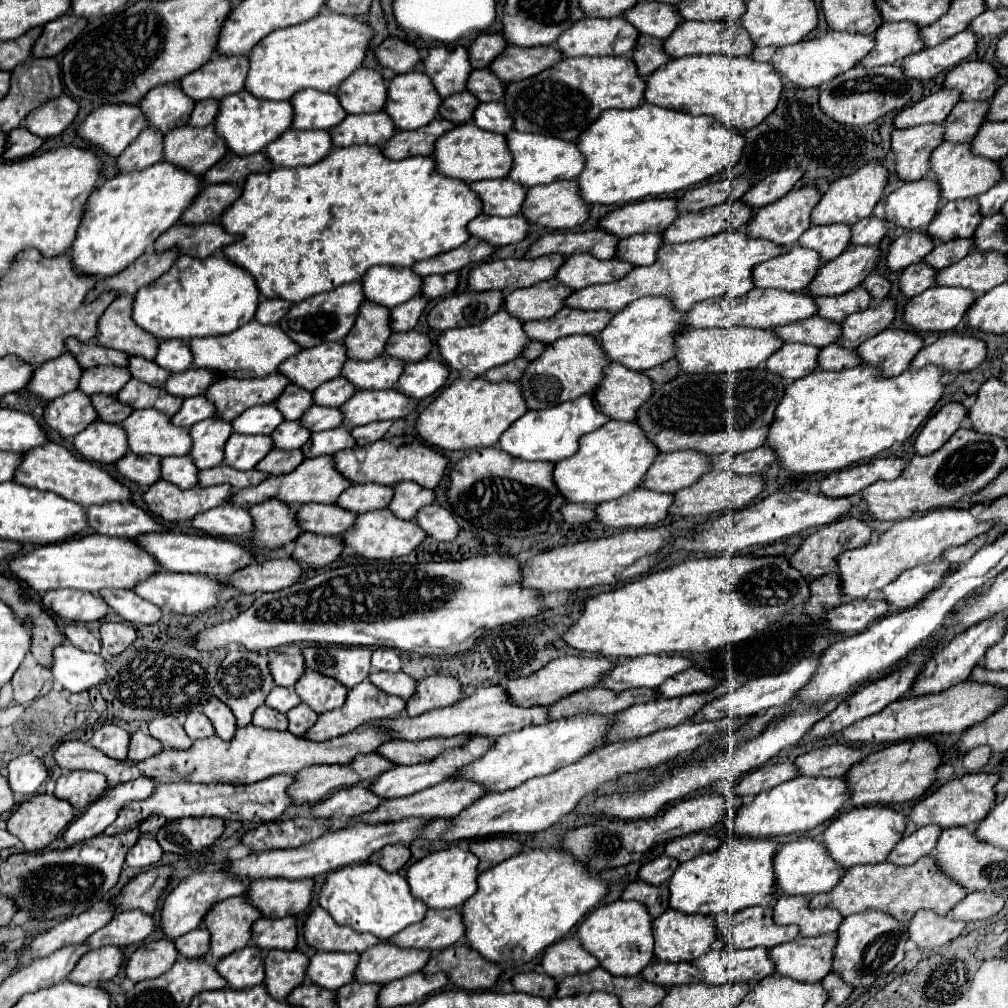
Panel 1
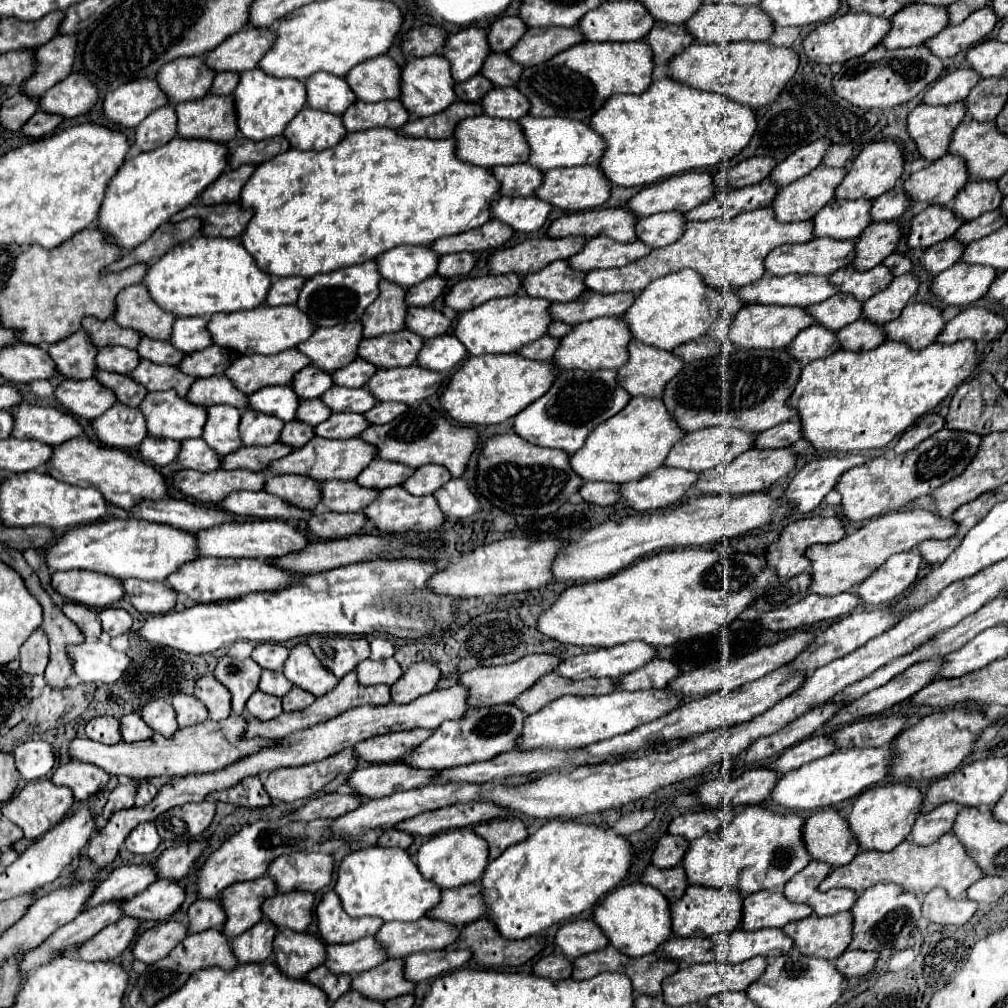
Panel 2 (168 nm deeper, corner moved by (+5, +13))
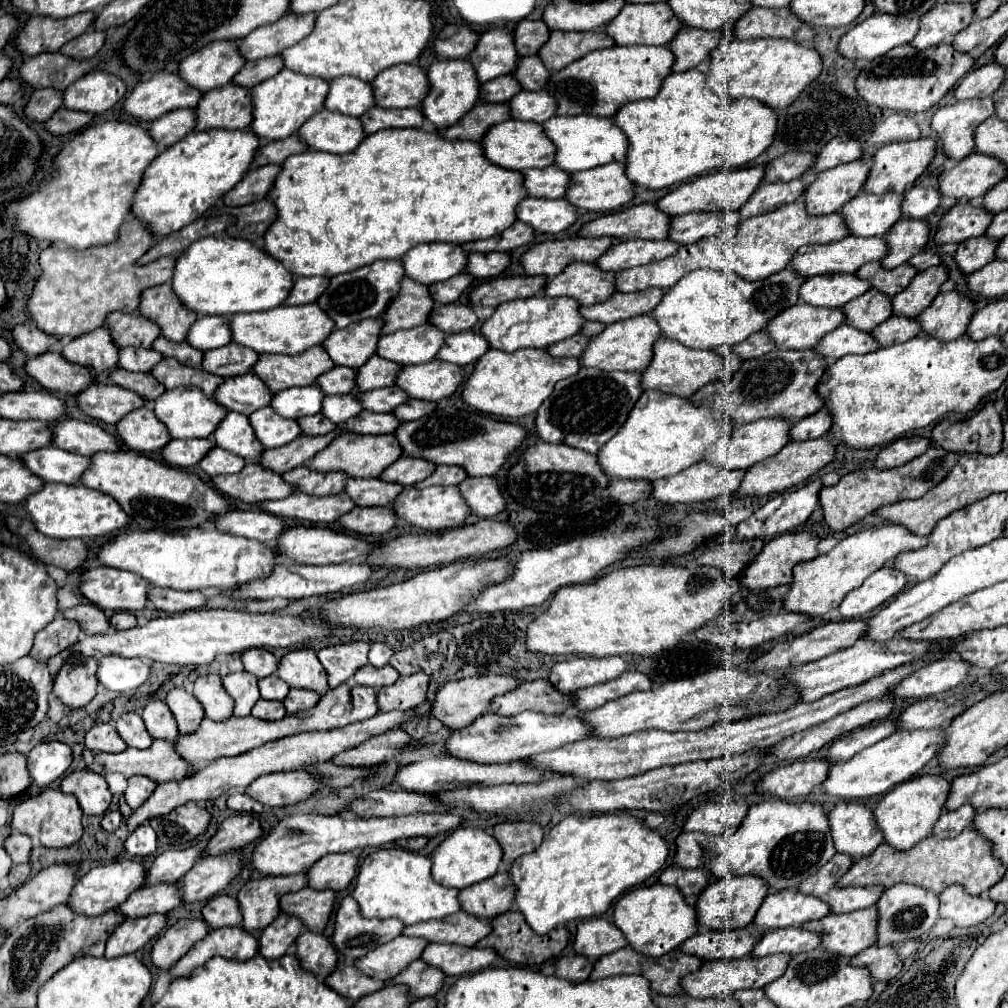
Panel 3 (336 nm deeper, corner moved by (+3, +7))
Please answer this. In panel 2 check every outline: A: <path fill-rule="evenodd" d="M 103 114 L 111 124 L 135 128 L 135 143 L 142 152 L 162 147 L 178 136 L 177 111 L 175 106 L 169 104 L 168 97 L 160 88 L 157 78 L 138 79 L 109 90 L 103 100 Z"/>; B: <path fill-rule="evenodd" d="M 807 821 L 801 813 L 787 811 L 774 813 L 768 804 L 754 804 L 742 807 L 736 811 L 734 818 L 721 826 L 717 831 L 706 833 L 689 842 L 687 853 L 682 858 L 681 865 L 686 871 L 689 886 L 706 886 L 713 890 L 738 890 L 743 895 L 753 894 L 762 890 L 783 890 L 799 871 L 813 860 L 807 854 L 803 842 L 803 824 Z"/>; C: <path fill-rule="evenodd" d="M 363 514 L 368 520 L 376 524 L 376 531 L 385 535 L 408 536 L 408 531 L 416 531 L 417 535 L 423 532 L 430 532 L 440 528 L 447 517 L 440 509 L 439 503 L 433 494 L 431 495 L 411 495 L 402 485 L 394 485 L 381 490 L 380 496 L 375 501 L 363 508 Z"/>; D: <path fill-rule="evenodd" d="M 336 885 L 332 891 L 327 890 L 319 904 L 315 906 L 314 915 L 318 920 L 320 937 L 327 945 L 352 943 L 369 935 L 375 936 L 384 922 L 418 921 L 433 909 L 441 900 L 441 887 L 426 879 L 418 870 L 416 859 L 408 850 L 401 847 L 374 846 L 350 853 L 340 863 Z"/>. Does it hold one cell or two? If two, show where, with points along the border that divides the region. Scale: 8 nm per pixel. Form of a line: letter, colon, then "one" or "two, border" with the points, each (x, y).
A: two, border (168, 104), (162, 105), (150, 112), (135, 128)
B: one
C: one
D: two, border (333, 889), (338, 895), (343, 909), (348, 914), (352, 916), (373, 915), (384, 921)

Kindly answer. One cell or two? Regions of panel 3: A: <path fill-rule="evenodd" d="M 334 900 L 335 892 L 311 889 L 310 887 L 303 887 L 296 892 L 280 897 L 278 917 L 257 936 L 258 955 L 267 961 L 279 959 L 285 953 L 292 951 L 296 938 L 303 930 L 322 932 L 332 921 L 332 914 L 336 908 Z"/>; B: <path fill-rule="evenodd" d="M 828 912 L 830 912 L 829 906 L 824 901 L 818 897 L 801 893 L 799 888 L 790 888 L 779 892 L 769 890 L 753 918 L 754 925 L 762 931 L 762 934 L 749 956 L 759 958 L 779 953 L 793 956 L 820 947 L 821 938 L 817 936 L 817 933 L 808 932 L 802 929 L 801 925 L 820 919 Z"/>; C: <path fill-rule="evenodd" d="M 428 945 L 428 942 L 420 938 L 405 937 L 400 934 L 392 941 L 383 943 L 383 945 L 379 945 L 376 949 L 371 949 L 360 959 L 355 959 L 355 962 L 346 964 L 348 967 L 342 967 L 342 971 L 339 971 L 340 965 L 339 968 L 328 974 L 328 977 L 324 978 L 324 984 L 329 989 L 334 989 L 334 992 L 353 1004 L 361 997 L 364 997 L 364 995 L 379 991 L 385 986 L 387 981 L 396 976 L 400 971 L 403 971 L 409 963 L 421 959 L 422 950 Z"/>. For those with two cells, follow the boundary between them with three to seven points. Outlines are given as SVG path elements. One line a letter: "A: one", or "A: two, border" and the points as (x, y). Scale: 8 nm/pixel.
A: two, border (280, 912), (295, 916), (305, 929)
B: two, border (800, 927), (790, 925), (766, 929), (762, 932)
C: two, border (352, 963), (363, 974), (382, 980), (385, 983)

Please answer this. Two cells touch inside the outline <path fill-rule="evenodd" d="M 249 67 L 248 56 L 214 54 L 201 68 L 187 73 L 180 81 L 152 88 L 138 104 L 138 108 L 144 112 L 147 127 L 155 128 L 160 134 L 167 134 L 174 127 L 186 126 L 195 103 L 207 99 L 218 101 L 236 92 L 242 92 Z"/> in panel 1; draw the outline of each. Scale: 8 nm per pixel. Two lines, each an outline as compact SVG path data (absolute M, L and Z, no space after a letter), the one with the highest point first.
M212 55L201 68L187 73L178 81L181 89L192 102L234 95L244 90L249 71L248 56Z
M175 82L152 88L140 100L138 108L144 112L147 127L155 128L160 134L167 134L174 127L186 126L195 103Z

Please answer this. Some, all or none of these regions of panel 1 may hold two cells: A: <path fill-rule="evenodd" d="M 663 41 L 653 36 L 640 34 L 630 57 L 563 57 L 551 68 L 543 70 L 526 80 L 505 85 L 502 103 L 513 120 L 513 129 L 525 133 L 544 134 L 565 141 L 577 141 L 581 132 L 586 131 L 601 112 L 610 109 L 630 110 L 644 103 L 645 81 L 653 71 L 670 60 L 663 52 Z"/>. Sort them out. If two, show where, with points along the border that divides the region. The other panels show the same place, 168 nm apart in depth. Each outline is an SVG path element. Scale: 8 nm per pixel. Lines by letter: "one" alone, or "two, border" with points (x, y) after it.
A: two, border (630, 56), (635, 70), (644, 81)

